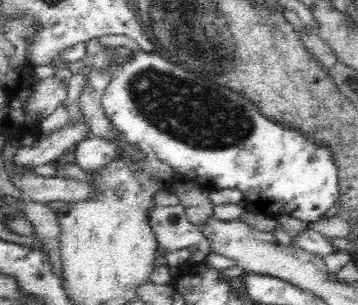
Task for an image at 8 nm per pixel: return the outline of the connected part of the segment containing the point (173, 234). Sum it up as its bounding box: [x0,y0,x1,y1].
[149,205,210,255]

